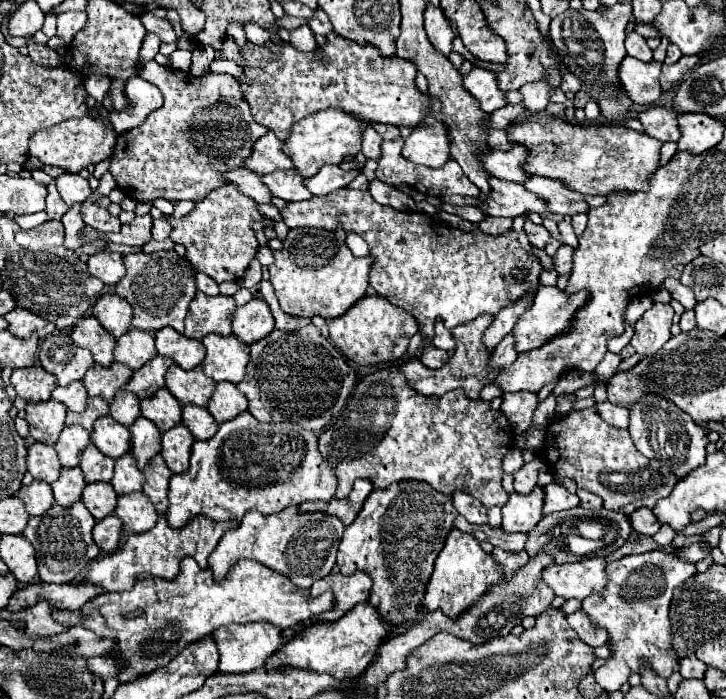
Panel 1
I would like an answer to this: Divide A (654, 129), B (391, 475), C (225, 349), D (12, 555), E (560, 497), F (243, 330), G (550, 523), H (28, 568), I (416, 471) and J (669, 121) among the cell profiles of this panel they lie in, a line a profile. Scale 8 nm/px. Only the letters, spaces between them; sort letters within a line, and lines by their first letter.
A J
B I
C
D H
E
F
G

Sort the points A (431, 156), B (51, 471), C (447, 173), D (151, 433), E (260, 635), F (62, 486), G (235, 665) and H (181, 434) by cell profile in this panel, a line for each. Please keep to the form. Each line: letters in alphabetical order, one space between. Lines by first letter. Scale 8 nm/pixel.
A
B
C
D
E G
F
H

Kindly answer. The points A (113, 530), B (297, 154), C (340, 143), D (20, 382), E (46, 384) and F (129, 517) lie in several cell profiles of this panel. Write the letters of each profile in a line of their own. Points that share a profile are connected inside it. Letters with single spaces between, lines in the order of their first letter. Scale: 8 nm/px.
A
B C
D E
F

